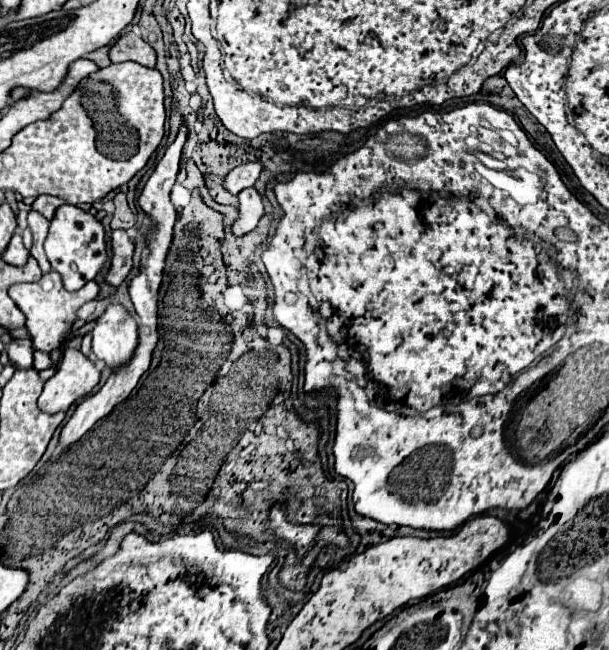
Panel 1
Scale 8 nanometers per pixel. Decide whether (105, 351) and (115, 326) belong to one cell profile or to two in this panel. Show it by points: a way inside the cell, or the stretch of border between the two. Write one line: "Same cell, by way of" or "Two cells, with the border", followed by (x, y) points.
Same cell, by way of (107, 336)

